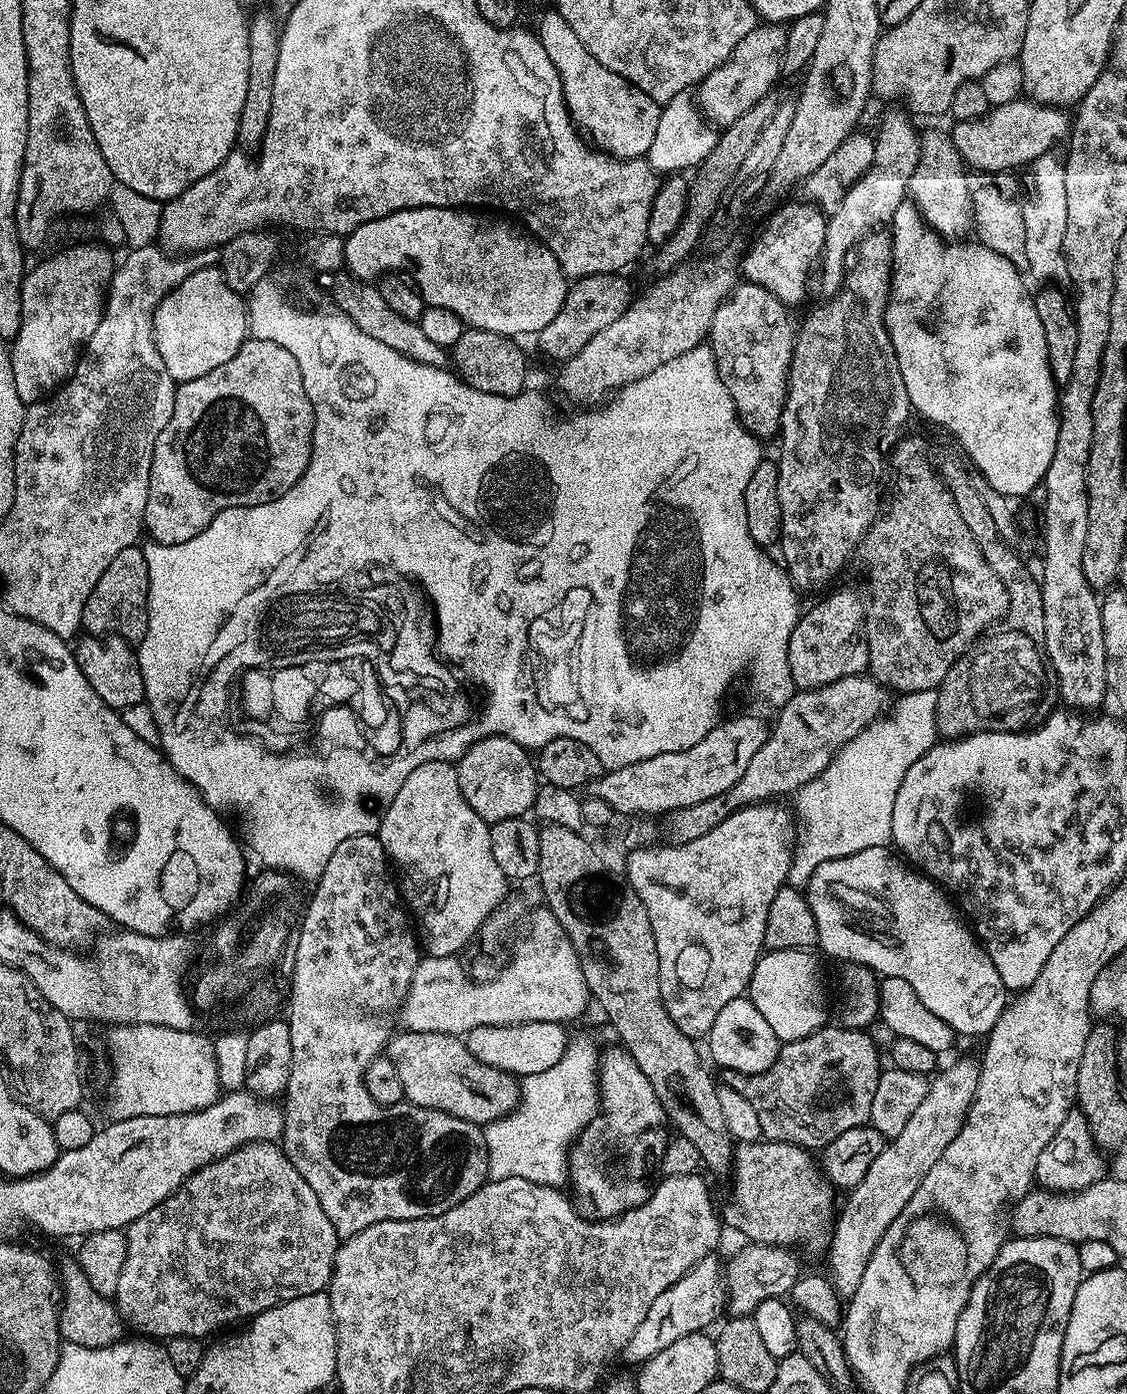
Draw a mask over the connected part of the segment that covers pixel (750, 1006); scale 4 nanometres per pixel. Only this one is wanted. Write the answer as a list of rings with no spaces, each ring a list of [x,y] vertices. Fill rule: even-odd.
[[[748,998],[726,1002],[718,1018],[714,1018],[714,1026],[706,1034],[706,1040],[714,1063],[721,1064],[728,1072],[741,1072],[747,1076],[770,1070],[770,1066],[778,1058],[782,1043],[769,1023],[762,1018],[758,1007]]]

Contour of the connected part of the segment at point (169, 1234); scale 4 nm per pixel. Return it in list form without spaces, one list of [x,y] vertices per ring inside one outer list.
[[[259,1140],[253,1144],[243,1144],[238,1150],[202,1166],[173,1196],[166,1198],[154,1210],[142,1214],[134,1223],[126,1229],[126,1262],[122,1266],[122,1275],[118,1278],[118,1290],[114,1297],[114,1303],[121,1316],[129,1325],[137,1328],[137,1333],[148,1338],[171,1338],[173,1336],[195,1336],[208,1338],[211,1332],[224,1328],[227,1324],[239,1325],[241,1322],[251,1321],[253,1316],[262,1314],[279,1304],[285,1304],[299,1296],[309,1296],[325,1291],[332,1280],[332,1268],[336,1249],[342,1243],[337,1236],[334,1226],[330,1226],[330,1218],[326,1218],[326,1210],[322,1210],[322,1202],[318,1202],[318,1194],[310,1190],[306,1178],[294,1170],[294,1166],[288,1161],[288,1156],[279,1143]]]

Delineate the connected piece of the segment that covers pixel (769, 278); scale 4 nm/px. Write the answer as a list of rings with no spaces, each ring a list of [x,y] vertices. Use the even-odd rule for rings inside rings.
[[[815,203],[784,204],[768,220],[764,233],[742,256],[742,276],[747,283],[761,284],[770,290],[785,306],[800,304],[808,296],[808,279],[813,279],[826,242],[825,213]]]

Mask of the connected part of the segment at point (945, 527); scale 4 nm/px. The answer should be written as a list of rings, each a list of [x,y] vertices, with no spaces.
[[[916,436],[897,440],[890,453],[890,468],[896,471],[896,497],[888,513],[886,508],[862,541],[868,588],[872,591],[863,634],[868,642],[871,678],[893,693],[903,694],[939,689],[958,657],[1007,617],[1008,591],[1002,578],[990,570],[990,562],[982,558],[982,550],[978,550],[974,534],[970,534],[966,522],[962,522],[962,514],[958,514],[958,506],[954,506],[954,498],[940,477],[937,465],[928,461],[923,442]]]

